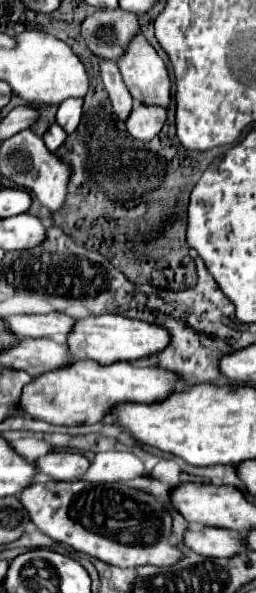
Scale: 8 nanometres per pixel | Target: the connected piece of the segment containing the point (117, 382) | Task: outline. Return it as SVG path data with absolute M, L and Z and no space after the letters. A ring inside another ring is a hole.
M76 361L50 375L34 377L22 391L18 411L52 425L92 425L98 423L116 403L162 401L176 387L176 375L160 367L134 367L126 361L100 365L96 361Z

